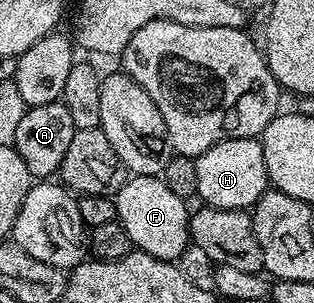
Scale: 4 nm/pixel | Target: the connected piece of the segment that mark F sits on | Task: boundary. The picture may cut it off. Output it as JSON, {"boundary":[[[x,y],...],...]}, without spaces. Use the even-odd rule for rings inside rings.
{"boundary":[[[130,176],[126,180],[125,186],[116,193],[115,200],[117,202],[117,220],[120,221],[121,226],[125,228],[127,235],[140,252],[155,255],[155,259],[176,262],[181,259],[177,257],[184,255],[185,248],[190,248],[189,219],[191,213],[190,210],[185,210],[186,198],[175,195],[175,191],[171,191],[171,187],[167,187],[167,183],[162,181],[160,176]]]}

